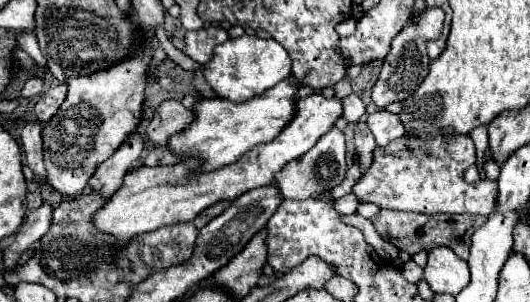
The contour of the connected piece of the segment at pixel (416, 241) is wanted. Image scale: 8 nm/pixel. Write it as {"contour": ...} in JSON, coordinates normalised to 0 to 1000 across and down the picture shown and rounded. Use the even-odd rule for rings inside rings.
{"contour":[[[719,692],[715,719],[704,725],[708,758],[715,778],[742,805],[749,825],[760,825],[775,844],[787,831],[813,831],[821,818],[847,818],[855,825],[870,858],[885,851],[885,818],[889,818],[889,778],[911,745],[919,725],[904,712],[794,712],[794,705],[760,705],[760,699],[738,699],[738,692]]]}

